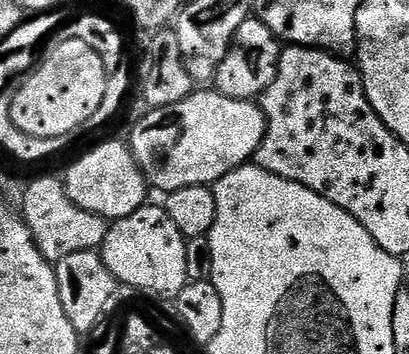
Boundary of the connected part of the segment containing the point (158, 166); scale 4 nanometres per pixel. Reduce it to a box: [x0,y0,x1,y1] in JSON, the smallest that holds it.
[130,87,264,195]

